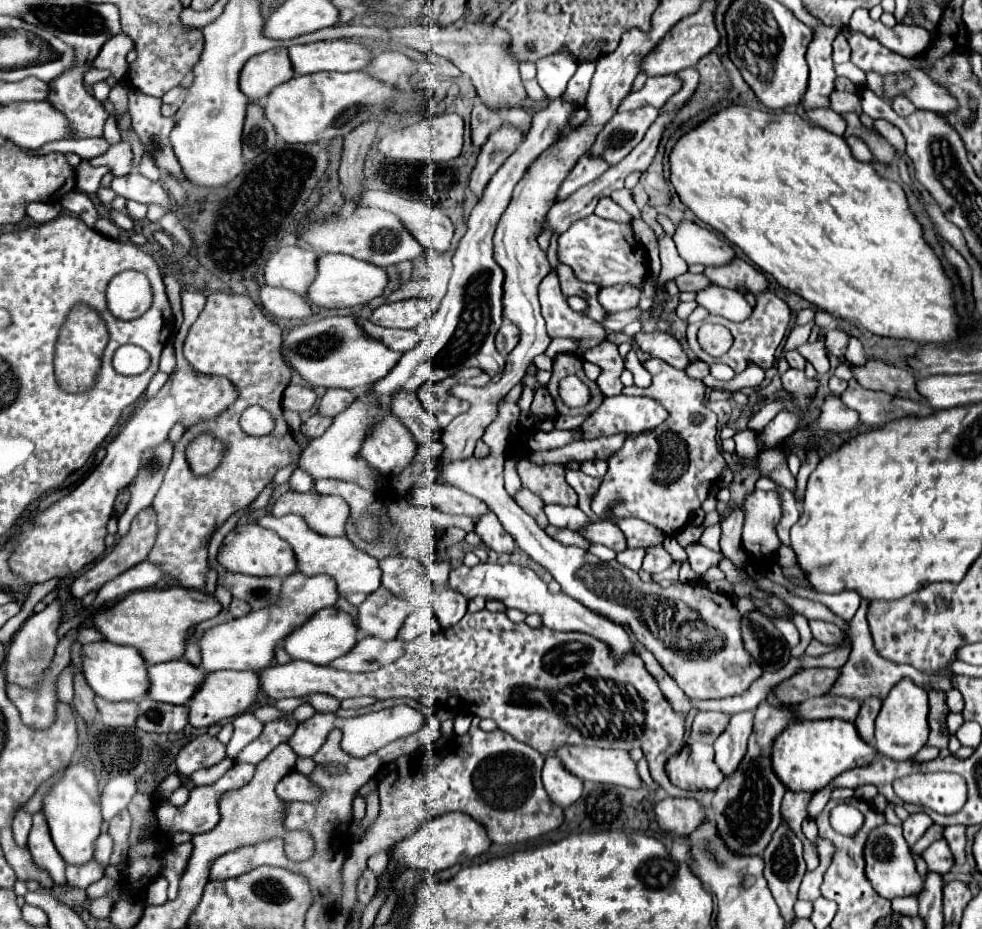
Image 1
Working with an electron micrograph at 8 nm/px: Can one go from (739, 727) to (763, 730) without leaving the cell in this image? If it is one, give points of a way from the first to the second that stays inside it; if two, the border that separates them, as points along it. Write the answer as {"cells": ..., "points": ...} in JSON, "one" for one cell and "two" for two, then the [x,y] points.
{"cells":"two","points":[[725,778],[732,776],[733,772],[737,771],[737,768],[746,756],[748,741],[753,731],[754,712]]}

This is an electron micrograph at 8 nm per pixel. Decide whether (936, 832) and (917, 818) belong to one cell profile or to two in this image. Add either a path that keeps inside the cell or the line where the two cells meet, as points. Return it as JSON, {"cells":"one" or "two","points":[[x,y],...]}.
{"cells":"two","points":[[910,847],[914,846],[918,842],[918,839],[920,839],[920,837],[922,837],[922,835],[926,832],[926,829],[929,829],[933,824]]}

